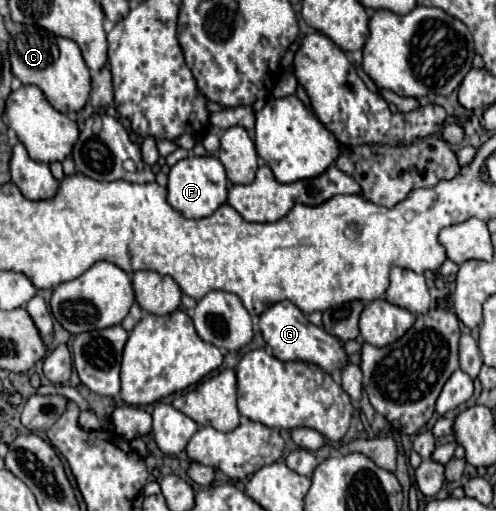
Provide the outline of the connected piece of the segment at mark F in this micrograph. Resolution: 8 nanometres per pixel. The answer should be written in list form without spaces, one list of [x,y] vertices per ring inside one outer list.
[[[190,156],[170,168],[168,174],[168,204],[184,218],[206,218],[226,202],[228,178],[224,166],[214,156]]]

